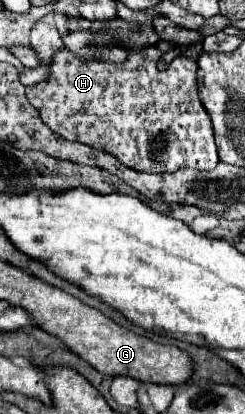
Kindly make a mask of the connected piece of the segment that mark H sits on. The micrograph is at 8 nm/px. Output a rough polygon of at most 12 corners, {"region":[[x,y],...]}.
{"region":[[57,50],[27,100],[137,172],[213,170],[197,62]]}

